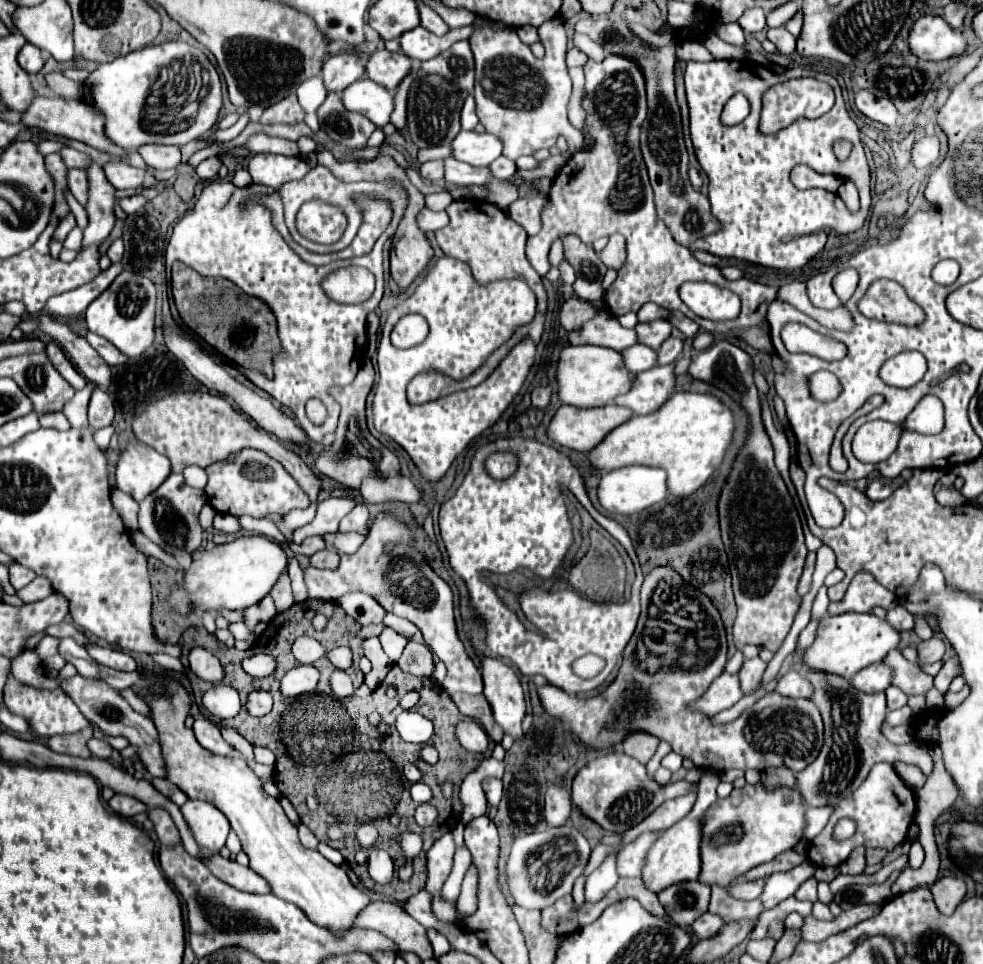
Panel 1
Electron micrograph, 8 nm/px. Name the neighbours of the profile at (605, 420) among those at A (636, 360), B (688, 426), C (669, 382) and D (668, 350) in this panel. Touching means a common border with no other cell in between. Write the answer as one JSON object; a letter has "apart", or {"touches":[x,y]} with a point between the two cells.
{"A":"apart","B":{"touches":[610,432]},"C":{"touches":[625,406]},"D":"apart"}

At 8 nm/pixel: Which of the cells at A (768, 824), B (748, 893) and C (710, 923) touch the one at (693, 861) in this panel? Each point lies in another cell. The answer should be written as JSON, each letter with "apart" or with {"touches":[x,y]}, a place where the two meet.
{"A":{"touches":[702,837]},"B":"apart","C":"apart"}

